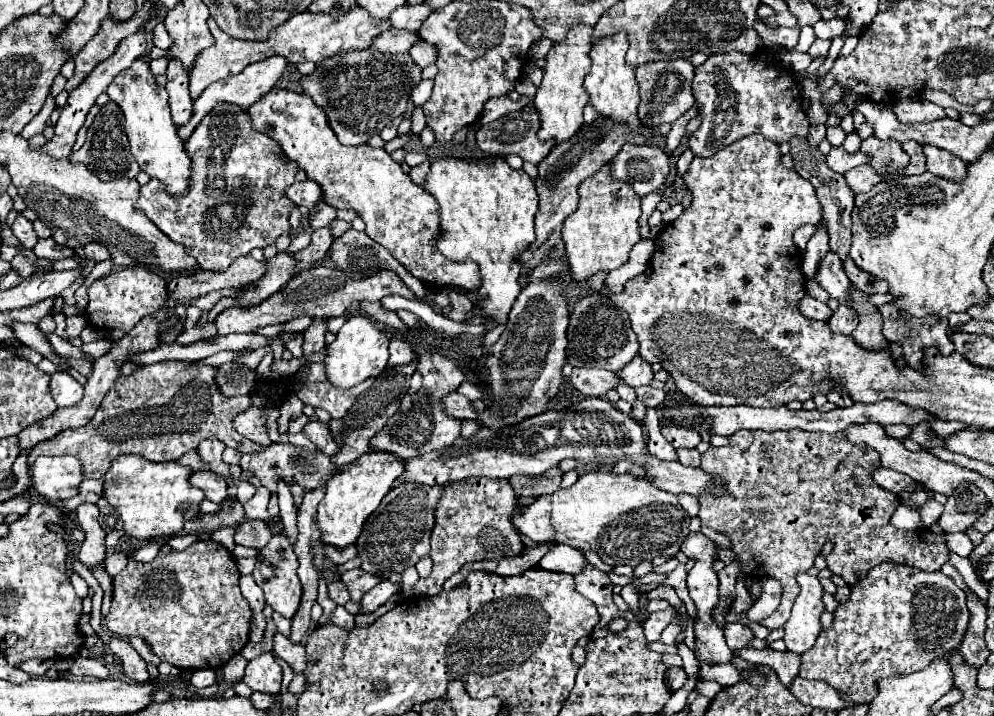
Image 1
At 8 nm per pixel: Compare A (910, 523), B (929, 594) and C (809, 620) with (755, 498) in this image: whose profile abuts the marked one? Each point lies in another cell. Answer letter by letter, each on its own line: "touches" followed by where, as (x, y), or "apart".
A: touches (897, 527)
B: touches (894, 563)
C: touches (796, 596)

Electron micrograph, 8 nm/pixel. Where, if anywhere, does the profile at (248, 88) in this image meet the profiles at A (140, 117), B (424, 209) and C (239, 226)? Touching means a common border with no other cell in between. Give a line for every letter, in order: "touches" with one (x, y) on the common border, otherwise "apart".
A: touches (177, 135)
B: touches (260, 98)
C: touches (211, 112)

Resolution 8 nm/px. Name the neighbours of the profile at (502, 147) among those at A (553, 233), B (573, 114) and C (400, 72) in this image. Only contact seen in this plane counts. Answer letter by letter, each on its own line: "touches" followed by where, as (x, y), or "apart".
A: touches (548, 153)
B: touches (540, 127)
C: apart

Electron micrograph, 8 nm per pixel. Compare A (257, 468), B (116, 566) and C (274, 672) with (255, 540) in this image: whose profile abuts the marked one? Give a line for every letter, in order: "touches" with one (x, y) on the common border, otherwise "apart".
A: apart
B: apart
C: apart

